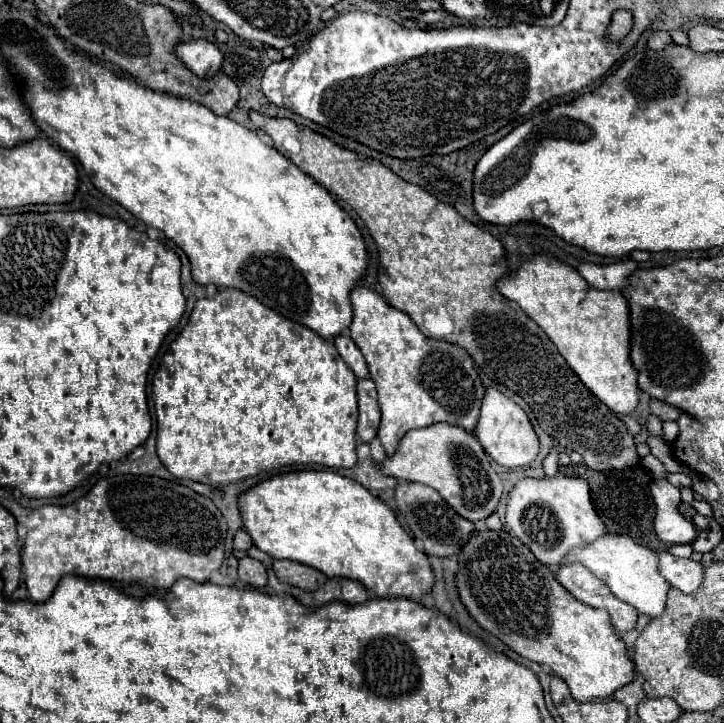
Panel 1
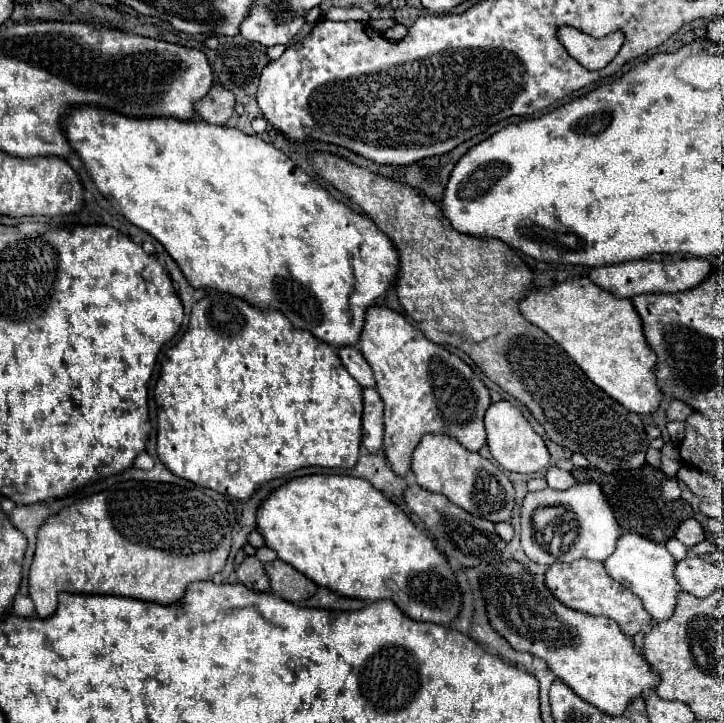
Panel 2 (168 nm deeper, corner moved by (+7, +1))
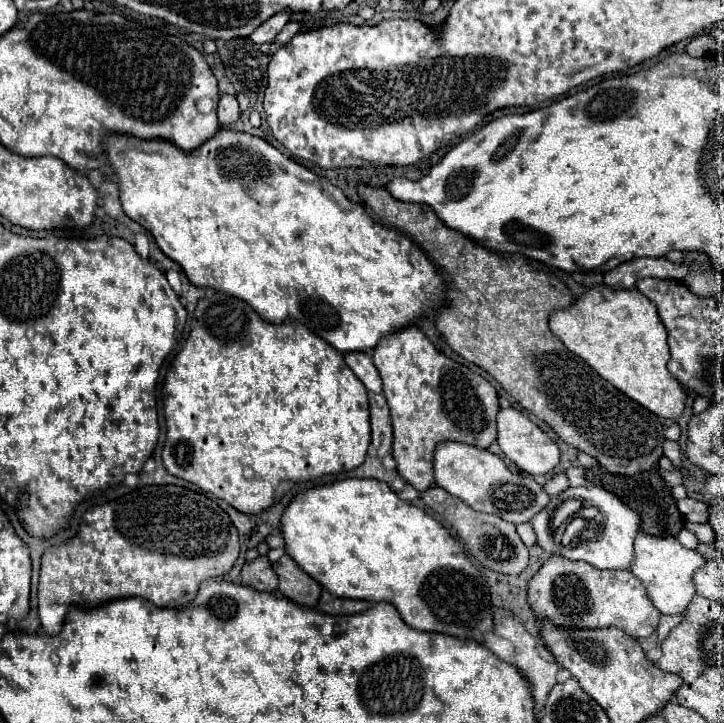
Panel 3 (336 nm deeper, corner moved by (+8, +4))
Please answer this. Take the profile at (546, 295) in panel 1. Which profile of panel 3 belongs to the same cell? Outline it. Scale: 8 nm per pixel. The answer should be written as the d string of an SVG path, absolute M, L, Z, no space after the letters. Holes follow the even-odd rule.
M593 284L579 300L549 316L549 328L561 342L609 384L661 418L677 418L685 406L685 388L667 372L669 346L655 304L639 290L613 290Z

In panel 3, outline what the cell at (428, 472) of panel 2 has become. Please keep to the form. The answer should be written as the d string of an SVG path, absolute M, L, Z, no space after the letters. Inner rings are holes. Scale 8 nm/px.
M439 442L433 452L433 476L439 488L457 496L473 510L495 514L511 524L529 522L549 502L549 496L533 478L523 474L513 474L499 456L469 444Z

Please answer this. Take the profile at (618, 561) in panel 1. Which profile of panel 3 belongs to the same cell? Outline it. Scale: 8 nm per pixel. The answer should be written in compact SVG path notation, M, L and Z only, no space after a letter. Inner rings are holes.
M639 532L635 536L635 558L629 570L645 586L649 600L661 614L683 614L687 604L695 596L695 586L691 582L691 576L703 562L705 560L699 552L687 550L671 536L659 538L659 536L649 536Z

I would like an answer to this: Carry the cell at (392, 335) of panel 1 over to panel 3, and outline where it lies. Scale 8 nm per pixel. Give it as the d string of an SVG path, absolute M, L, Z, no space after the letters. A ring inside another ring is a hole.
M403 326L383 336L373 348L373 364L381 374L383 396L391 410L397 472L417 490L427 490L433 482L431 462L437 442L455 440L477 448L489 448L495 442L497 390L477 372L465 366L455 368L449 356L441 354L417 326Z

